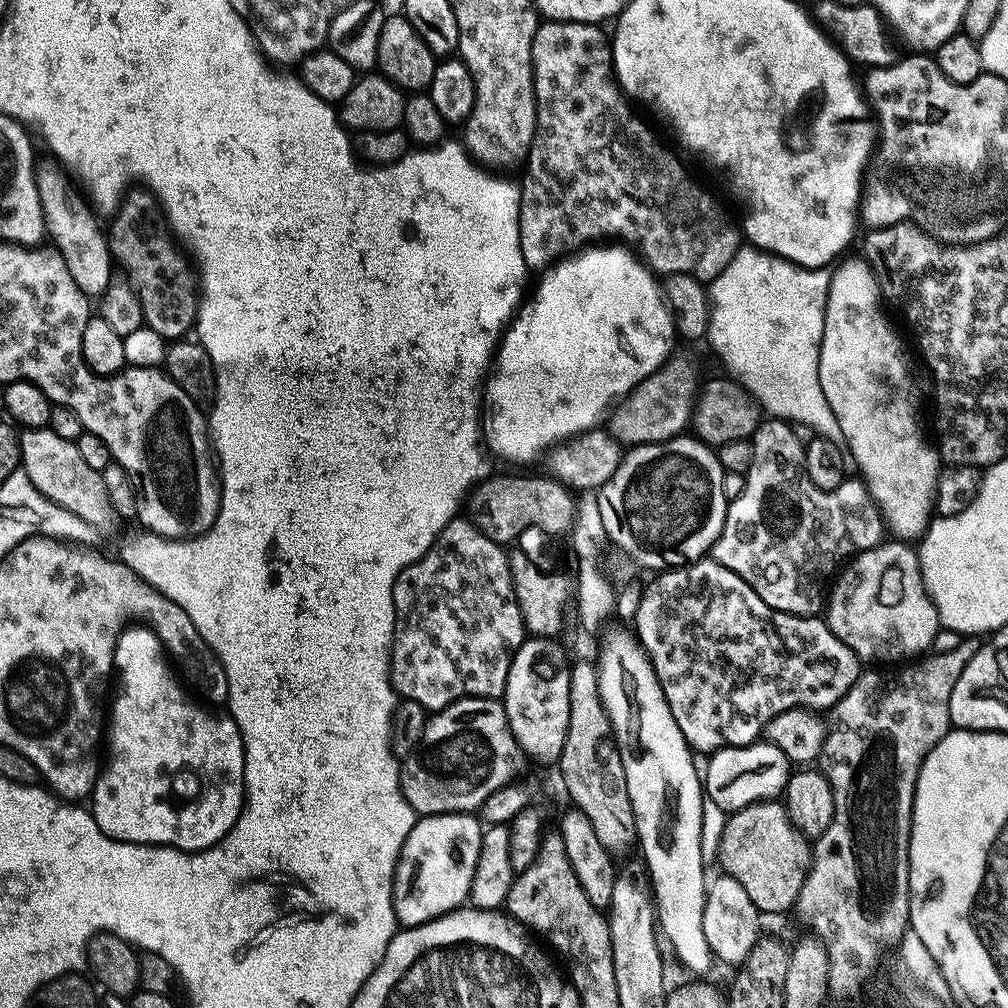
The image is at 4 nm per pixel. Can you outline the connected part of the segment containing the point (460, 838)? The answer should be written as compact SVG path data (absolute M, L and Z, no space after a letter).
M443 812L441 816L420 816L410 830L396 863L392 879L392 905L397 925L413 928L434 918L453 912L468 900L470 882L474 882L474 866L478 866L478 850L482 850L484 828L475 815Z

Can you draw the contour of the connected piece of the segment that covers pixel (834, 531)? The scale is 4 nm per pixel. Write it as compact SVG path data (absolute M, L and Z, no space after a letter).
M775 418L765 419L756 427L756 433L750 438L754 446L754 462L745 476L745 489L740 497L729 503L722 534L716 539L710 556L734 570L734 574L745 580L766 606L795 616L816 616L819 608L821 611L826 604L824 579L828 575L831 577L841 562L881 543L883 536L880 535L885 535L886 525L872 495L859 479L845 479L837 486L840 492L836 489L823 492L810 480L804 464L805 445L796 437L796 432L793 425Z

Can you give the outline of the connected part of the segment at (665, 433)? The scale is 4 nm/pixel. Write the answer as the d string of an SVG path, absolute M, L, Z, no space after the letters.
M669 359L663 368L659 368L653 376L647 376L611 409L606 428L622 446L672 440L689 427L698 380L696 384L696 372L688 361L676 359Z

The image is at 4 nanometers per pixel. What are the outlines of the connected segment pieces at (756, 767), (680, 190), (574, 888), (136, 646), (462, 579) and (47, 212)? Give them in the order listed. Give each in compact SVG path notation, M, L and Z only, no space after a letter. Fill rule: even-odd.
M767 742L745 744L742 748L725 746L709 755L709 773L702 778L706 796L731 814L740 808L779 797L788 784L790 762L778 746Z
M548 20L541 23L534 34L532 43L532 85L536 95L536 133L532 139L532 149L528 152L526 169L528 180L520 188L520 249L522 258L529 270L547 270L553 264L565 259L569 254L591 245L593 242L623 242L634 250L637 257L649 264L656 274L686 274L701 282L711 282L734 258L734 254L742 247L742 232L730 217L724 213L724 208L704 188L699 188L688 176L680 173L680 160L628 109L621 87L614 79L612 67L612 49L609 37L604 36L605 29L598 24L583 24L569 20Z
M545 839L541 843L540 853L532 866L522 873L523 878L515 881L506 901L506 910L525 928L533 933L541 932L562 955L572 959L570 982L581 996L584 988L577 986L584 984L584 976L588 976L588 980L596 976L592 968L614 968L614 954L608 956L608 948L604 948L604 940L610 940L610 926L607 915L586 898L586 890L582 890L574 866L566 863L564 845L552 840ZM572 892L576 892L576 896L572 896Z
M129 626L121 632L116 643L115 675L120 675L120 689L116 692L116 701L110 708L110 719L106 724L106 759L103 761L100 777L92 788L90 811L98 822L101 832L105 832L115 840L125 840L131 844L166 844L170 848L180 848L183 852L201 852L204 848L212 848L230 831L240 817L244 808L244 743L242 734L234 722L234 718L224 710L213 710L203 703L195 704L184 693L185 685L176 681L177 673L172 673L173 665L166 655L166 649L160 639L152 633L151 628Z
M468 518L451 520L438 533L435 542L430 546L430 550L426 550L426 554L422 554L422 558L418 558L418 562L406 566L406 570L402 570L402 574L398 574L398 578L392 587L392 597L396 607L396 629L392 632L390 675L392 677L392 687L395 688L397 697L418 702L426 710L442 709L455 702L455 700L463 700L466 696L485 696L488 700L503 697L506 690L506 678L510 674L510 662L517 650L523 646L526 633L524 619L514 594L512 575L508 565L508 552L499 543L488 538Z
M51 163L36 168L36 185L44 211L44 227L50 235L50 240L52 236L51 243L56 251L66 262L70 278L78 282L78 290L82 290L89 298L99 298L114 280L112 276L114 261L112 252L108 249L105 229L103 227L100 229L101 221L90 207L89 201L81 193L81 197L76 193L77 185L75 183L72 185L68 181L69 173L59 163Z

